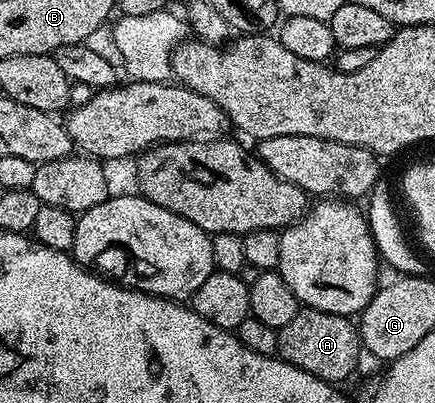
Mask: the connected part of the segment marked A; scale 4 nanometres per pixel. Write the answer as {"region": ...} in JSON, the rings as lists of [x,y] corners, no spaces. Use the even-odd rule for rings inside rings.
{"region":[[[304,308],[294,319],[278,330],[278,356],[287,364],[314,374],[314,378],[339,385],[356,372],[356,363],[362,349],[357,325],[347,316],[326,314],[322,310]]]}

